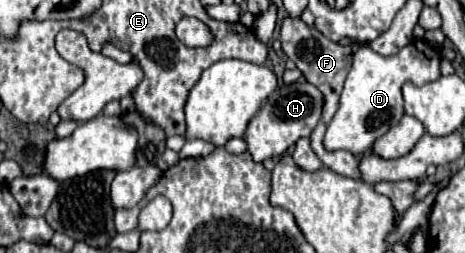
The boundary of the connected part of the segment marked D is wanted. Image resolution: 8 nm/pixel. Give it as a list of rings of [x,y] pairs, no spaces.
[[[413,40],[393,56],[381,56],[373,52],[369,44],[361,44],[353,56],[353,66],[347,74],[339,108],[333,120],[327,124],[323,138],[325,150],[347,150],[355,156],[371,152],[375,140],[403,118],[401,86],[407,80],[413,84],[425,84],[437,80],[439,76],[439,54],[425,40]]]

